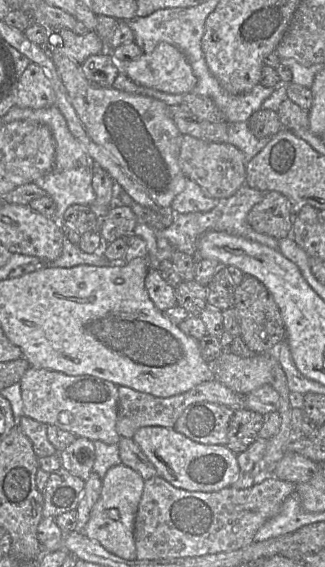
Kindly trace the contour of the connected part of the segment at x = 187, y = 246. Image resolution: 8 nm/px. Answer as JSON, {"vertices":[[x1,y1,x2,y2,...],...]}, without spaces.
{"vertices":[[244,184,232,196,218,200,216,206,208,212,175,214,173,223,165,229,156,230,156,235,164,237,175,250,193,255,194,257,198,239,209,231,226,232,231,235,241,236,278,250,279,240,256,232,247,222,250,210,254,205,262,201,264,194,264,192]]}

